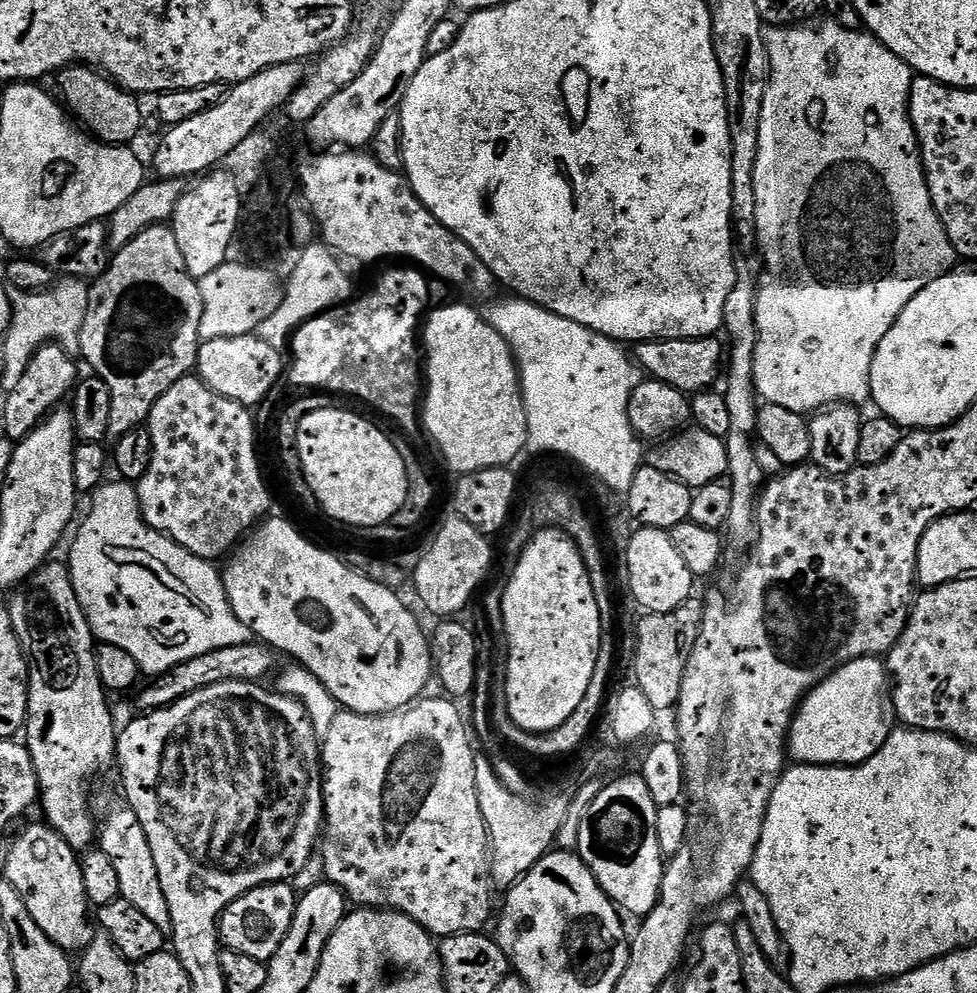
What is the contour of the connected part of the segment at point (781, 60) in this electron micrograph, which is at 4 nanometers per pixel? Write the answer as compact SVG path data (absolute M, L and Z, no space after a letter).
M835 22L827 23L821 28L772 26L765 31L764 45L768 51L770 71L758 130L758 162L754 162L754 235L760 239L759 255L764 271L762 287L756 298L756 329L760 335L756 347L756 390L761 401L786 406L786 410L801 414L815 414L833 404L863 405L863 400L867 401L872 391L870 370L882 338L886 338L890 326L894 326L910 301L958 260L957 250L934 210L924 177L924 164L920 161L916 132L912 129L912 119L908 117L908 94L914 79L912 69L867 31L855 32Z

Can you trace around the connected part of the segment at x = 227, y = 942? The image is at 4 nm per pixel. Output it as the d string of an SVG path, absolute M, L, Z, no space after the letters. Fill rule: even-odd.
M291 883L263 884L246 894L242 894L230 906L218 921L220 943L224 948L234 950L238 954L250 954L250 958L258 958L265 962L282 946L282 938L286 938L286 930L290 930L290 922L294 922L294 910L298 893Z

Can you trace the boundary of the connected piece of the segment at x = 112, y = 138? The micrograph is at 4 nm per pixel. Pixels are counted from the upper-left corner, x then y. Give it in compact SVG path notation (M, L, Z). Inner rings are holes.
M74 64L71 68L61 68L58 79L60 79L61 92L59 95L62 100L62 95L64 95L63 103L66 105L67 111L95 139L106 144L124 146L132 142L128 140L134 139L139 134L140 104L136 101L139 99L133 93L124 91L103 72L82 64Z

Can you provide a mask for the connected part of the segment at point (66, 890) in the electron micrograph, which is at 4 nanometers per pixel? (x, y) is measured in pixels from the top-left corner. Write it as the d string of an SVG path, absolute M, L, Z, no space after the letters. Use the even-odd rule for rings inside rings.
M39 823L22 829L13 838L12 845L9 846L8 853L4 856L4 872L2 872L2 876L3 879L10 882L10 886L14 886L14 890L18 890L18 894L22 894L22 902L26 902L26 910L30 910L30 918L34 918L34 922L38 922L38 927L42 929L42 934L46 934L46 938L50 938L50 942L54 942L59 948L63 948L65 952L76 954L87 945L90 939L90 933L88 933L88 911L90 911L90 905L86 898L86 882L82 882L82 860L78 855L77 849L72 848L70 842L66 842L66 838L62 838L62 834L58 834L53 828L49 828L47 823Z

